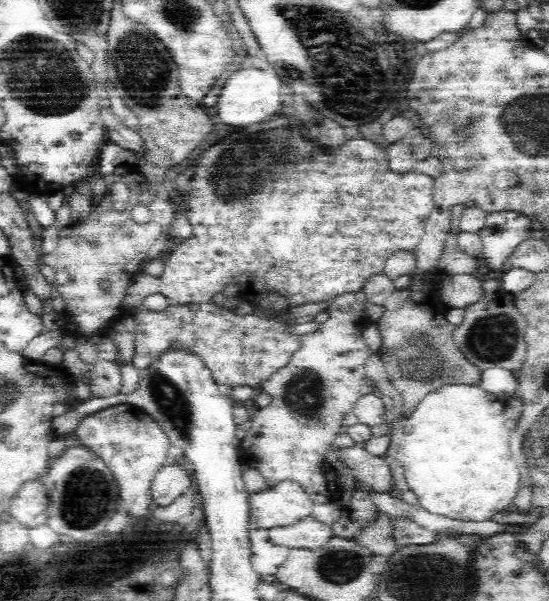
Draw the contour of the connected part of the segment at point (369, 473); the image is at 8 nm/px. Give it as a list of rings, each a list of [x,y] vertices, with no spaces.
[[[360,445],[348,447],[348,449],[336,447],[336,455],[352,471],[354,479],[368,487],[368,491],[374,491],[380,495],[386,495],[392,491],[392,485],[394,485],[392,473],[382,457],[368,453]]]

